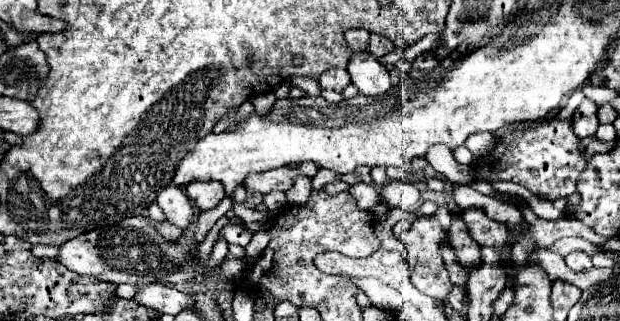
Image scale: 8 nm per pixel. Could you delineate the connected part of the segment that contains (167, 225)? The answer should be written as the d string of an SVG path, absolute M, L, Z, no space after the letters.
M163 221L163 223L155 223L155 227L159 229L159 233L161 233L165 239L171 239L171 241L179 239L179 235L182 234L182 230L169 221Z

